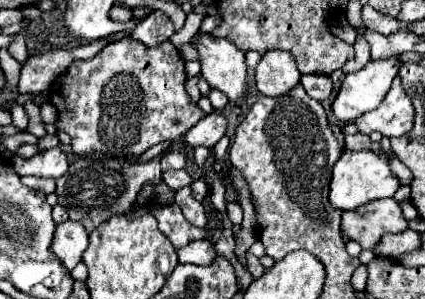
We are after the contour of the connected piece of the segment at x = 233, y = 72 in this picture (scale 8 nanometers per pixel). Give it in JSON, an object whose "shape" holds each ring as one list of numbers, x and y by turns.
{"shape":[[208,33,200,35,196,45,200,53,202,77,212,89,222,91,230,101,238,101,246,93,246,57,228,39,216,39]]}

